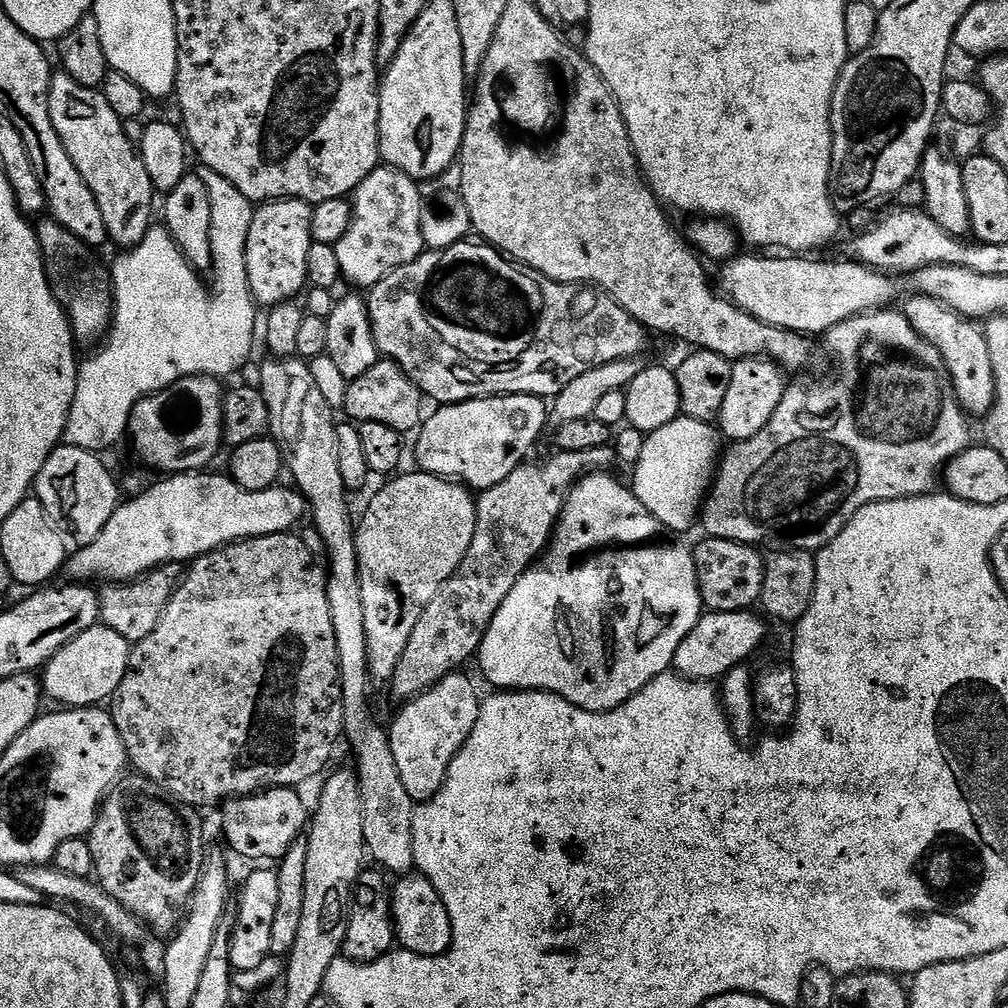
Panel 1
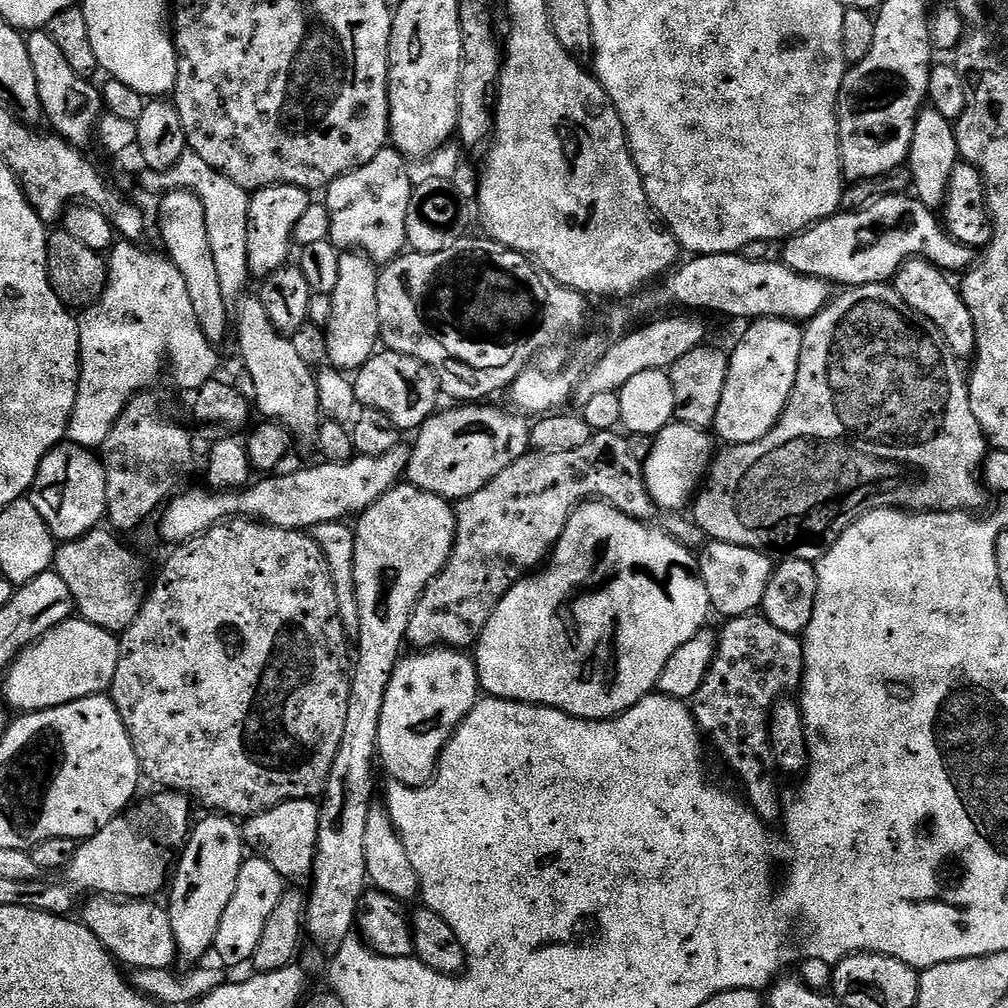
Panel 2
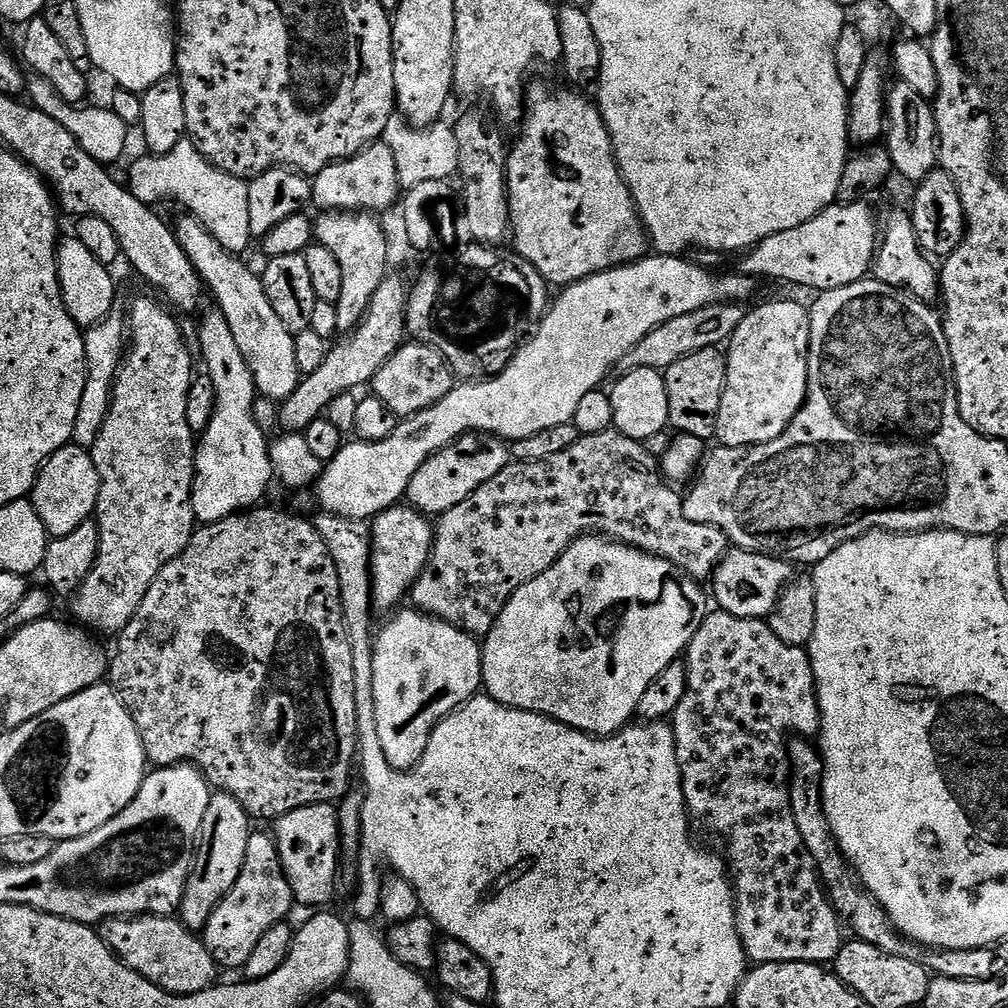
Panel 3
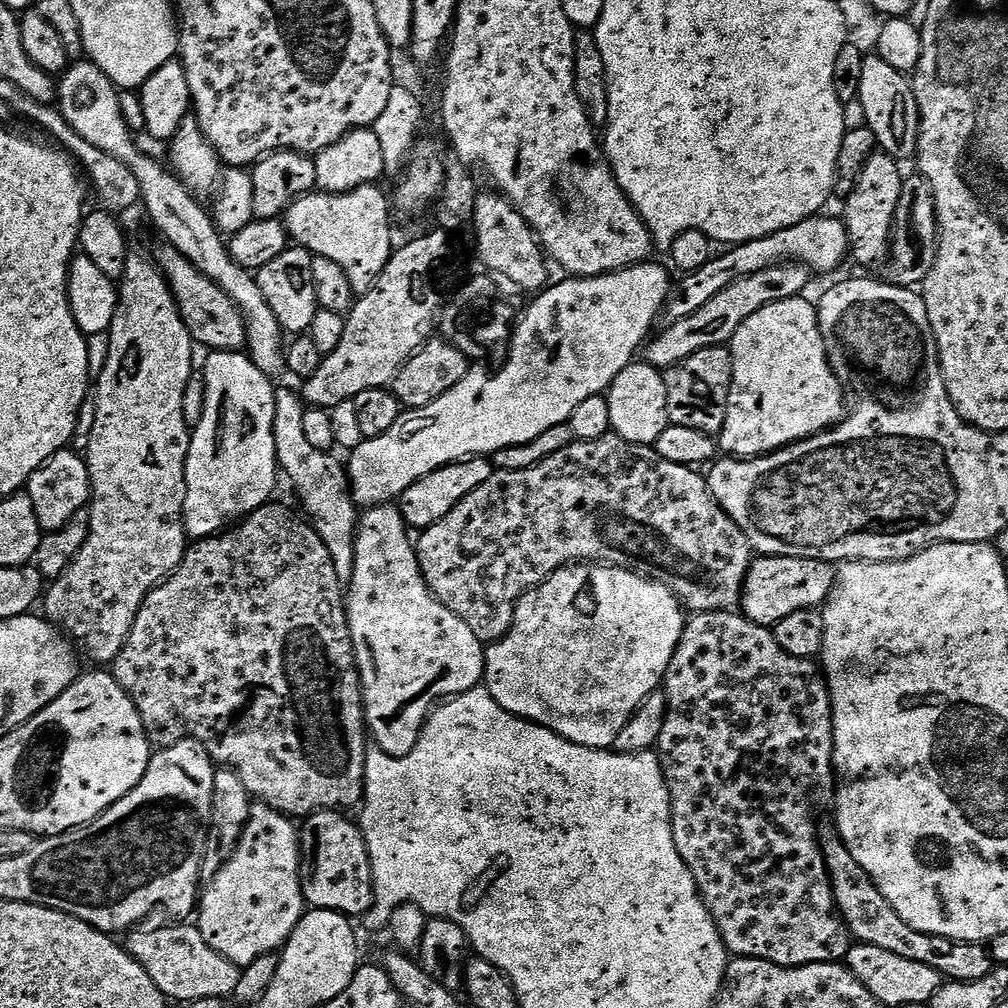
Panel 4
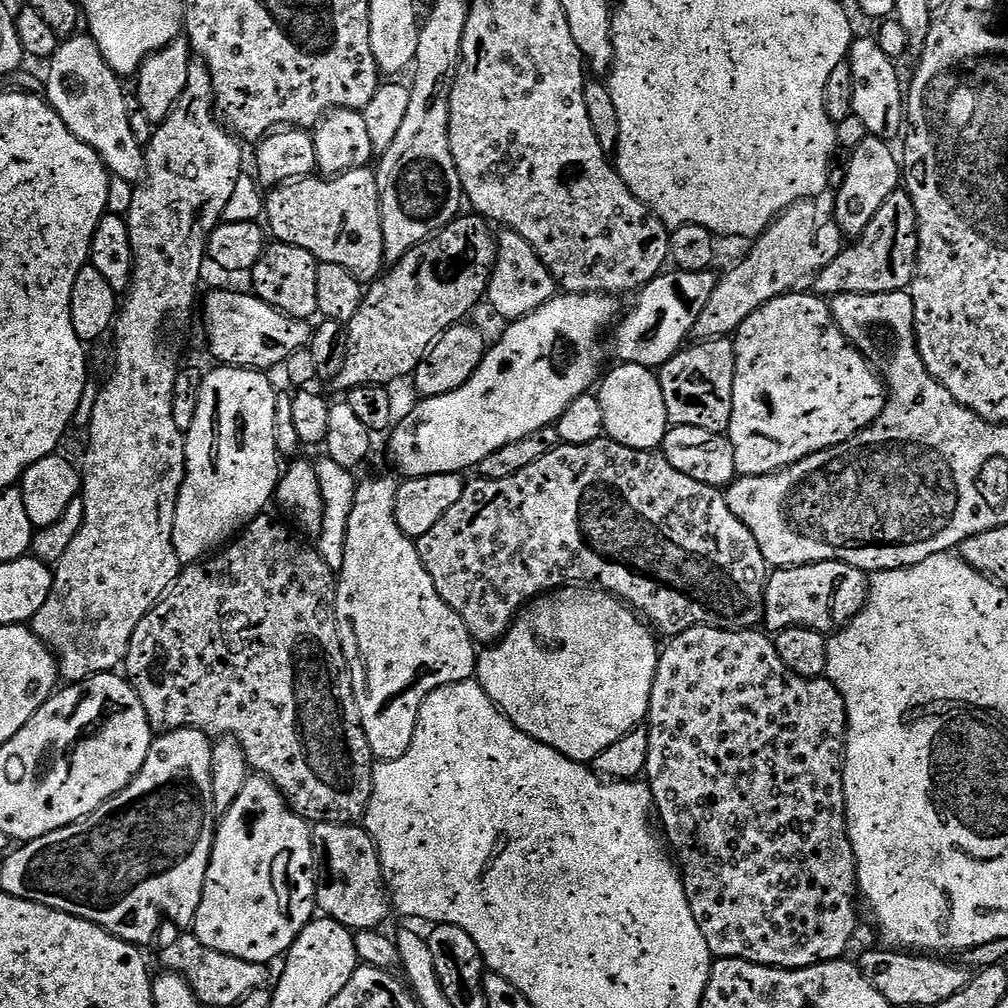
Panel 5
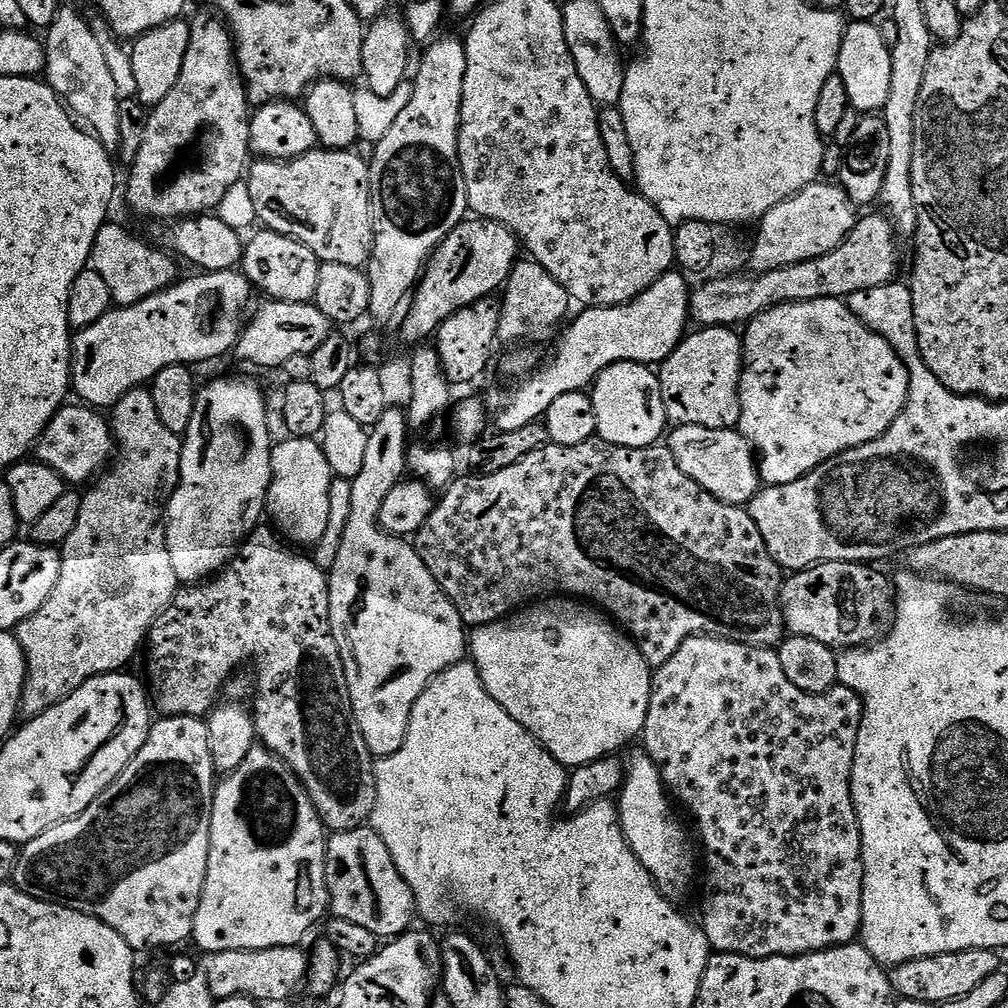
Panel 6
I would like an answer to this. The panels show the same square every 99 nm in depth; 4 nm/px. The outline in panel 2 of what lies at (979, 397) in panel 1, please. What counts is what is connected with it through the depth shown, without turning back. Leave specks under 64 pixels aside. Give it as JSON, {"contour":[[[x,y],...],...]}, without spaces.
{"contour":[[[919,258],[908,260],[896,271],[894,277],[894,287],[902,302],[910,306],[910,310],[918,313],[923,320],[934,322],[938,330],[946,338],[950,350],[958,358],[975,357],[976,354],[976,327],[974,318],[966,306],[966,302],[960,297],[959,287],[955,283],[951,284],[949,277],[941,268],[935,268],[928,260]]]}

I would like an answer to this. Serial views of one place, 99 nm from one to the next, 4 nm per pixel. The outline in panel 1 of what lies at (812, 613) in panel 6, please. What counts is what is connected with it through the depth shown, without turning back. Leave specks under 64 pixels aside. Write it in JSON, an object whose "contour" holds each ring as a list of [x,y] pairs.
{"contour":[[[704,538],[700,545],[695,545],[692,557],[696,567],[696,577],[700,587],[700,599],[703,607],[710,612],[742,612],[753,607],[760,599],[764,585],[764,556],[756,553],[751,544],[739,544],[733,540],[713,540]]]}

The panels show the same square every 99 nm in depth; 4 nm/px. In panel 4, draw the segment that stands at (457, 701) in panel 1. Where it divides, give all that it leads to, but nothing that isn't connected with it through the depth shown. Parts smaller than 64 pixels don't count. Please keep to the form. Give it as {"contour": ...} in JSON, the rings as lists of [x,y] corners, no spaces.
{"contour":[[[395,503],[365,507],[356,526],[354,574],[346,586],[348,629],[360,672],[360,691],[364,694],[366,728],[383,755],[397,758],[414,750],[433,708],[453,696],[469,692],[483,681],[486,651],[485,645],[474,638],[470,626],[433,598],[416,557],[413,537],[407,536],[409,532]]]}

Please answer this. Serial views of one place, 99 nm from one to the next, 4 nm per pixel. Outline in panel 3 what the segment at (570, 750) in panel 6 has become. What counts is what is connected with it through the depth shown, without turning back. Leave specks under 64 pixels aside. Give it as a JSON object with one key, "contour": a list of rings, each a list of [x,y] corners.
{"contour":[[[589,534],[589,535],[586,535],[586,536],[579,536],[579,537],[578,537],[578,539],[576,539],[576,541],[575,541],[575,542],[574,542],[574,543],[573,543],[573,544],[571,544],[571,545],[570,545],[570,546],[569,546],[569,547],[568,547],[568,548],[567,548],[567,549],[566,549],[566,551],[564,551],[564,552],[563,552],[563,554],[562,554],[562,555],[561,555],[561,556],[560,556],[560,557],[559,557],[559,558],[558,558],[558,562],[554,562],[554,566],[550,566],[550,570],[546,570],[546,574],[538,574],[538,578],[534,578],[534,579],[533,579],[533,580],[531,580],[531,581],[530,581],[530,582],[526,582],[526,586],[522,586],[522,587],[521,587],[521,588],[520,588],[520,589],[518,589],[518,591],[517,591],[517,592],[516,592],[516,593],[515,593],[515,594],[514,594],[514,595],[512,595],[512,596],[511,596],[511,597],[510,597],[510,598],[509,598],[509,600],[508,600],[508,601],[507,601],[507,602],[506,602],[506,606],[505,606],[505,607],[504,607],[504,609],[503,609],[503,610],[502,610],[502,614],[501,614],[501,615],[500,615],[500,617],[498,617],[498,619],[497,619],[497,620],[496,620],[496,621],[495,621],[495,622],[494,622],[494,626],[493,626],[493,627],[492,627],[492,628],[491,628],[491,629],[490,629],[490,631],[489,631],[489,632],[488,632],[488,634],[487,634],[487,636],[485,636],[485,637],[483,637],[483,640],[482,640],[482,684],[483,684],[483,687],[484,687],[484,688],[485,688],[485,689],[486,689],[486,692],[487,692],[487,695],[489,695],[489,696],[491,696],[491,697],[492,697],[492,699],[493,699],[493,700],[496,700],[496,701],[497,701],[497,702],[499,702],[499,703],[500,703],[500,704],[505,704],[505,705],[506,705],[506,706],[510,706],[510,707],[511,707],[511,708],[517,708],[517,709],[518,709],[518,710],[530,710],[530,711],[531,711],[531,712],[537,712],[537,713],[538,713],[538,714],[542,714],[542,715],[543,715],[543,716],[548,716],[548,717],[549,717],[549,718],[551,718],[551,720],[557,720],[557,721],[558,721],[558,722],[562,722],[562,723],[563,723],[563,724],[565,724],[565,725],[566,725],[566,726],[570,726],[570,727],[571,727],[571,728],[577,728],[577,730],[579,730],[579,731],[580,731],[580,732],[586,732],[586,733],[588,733],[588,735],[589,735],[589,736],[594,736],[594,737],[597,737],[597,738],[607,738],[607,737],[610,737],[610,736],[613,736],[613,734],[614,734],[614,733],[616,733],[616,732],[619,732],[619,731],[620,731],[620,729],[621,729],[621,728],[623,728],[623,727],[625,727],[625,725],[627,725],[627,724],[628,724],[628,723],[629,723],[629,721],[631,721],[631,720],[632,720],[632,719],[633,719],[633,717],[635,717],[635,716],[636,716],[636,711],[637,711],[637,710],[638,710],[638,702],[642,702],[642,694],[646,694],[646,690],[650,690],[650,686],[651,686],[651,685],[652,685],[652,684],[653,684],[653,682],[655,682],[655,681],[656,681],[656,679],[657,679],[657,678],[659,678],[659,677],[660,677],[660,675],[661,675],[661,674],[662,674],[662,670],[666,670],[666,666],[670,666],[670,665],[671,665],[671,664],[673,664],[673,663],[674,663],[674,661],[676,661],[676,660],[678,660],[678,659],[681,659],[681,657],[683,657],[683,656],[684,656],[684,655],[685,655],[685,653],[687,653],[687,650],[688,650],[688,644],[689,644],[689,643],[690,643],[690,641],[691,641],[691,640],[692,640],[692,639],[693,639],[693,638],[694,638],[694,634],[698,634],[698,626],[702,626],[702,622],[703,622],[703,621],[704,621],[704,617],[705,617],[705,616],[707,616],[707,615],[708,615],[708,613],[709,613],[709,611],[710,611],[710,605],[708,605],[708,600],[709,600],[709,597],[708,597],[708,596],[707,596],[707,595],[706,595],[706,592],[705,592],[705,596],[706,596],[706,597],[704,597],[704,592],[703,592],[703,590],[702,590],[702,589],[700,589],[700,588],[703,588],[703,587],[702,587],[702,584],[701,584],[701,581],[698,581],[698,580],[695,580],[695,579],[694,579],[694,578],[693,578],[693,577],[692,577],[692,576],[689,576],[689,575],[688,575],[688,573],[686,573],[686,572],[683,572],[683,570],[681,570],[681,569],[680,569],[680,568],[679,568],[679,567],[678,567],[678,566],[674,566],[674,565],[673,565],[673,564],[672,564],[672,563],[670,563],[670,562],[669,562],[669,560],[663,560],[663,558],[661,558],[661,556],[653,556],[653,555],[652,555],[652,553],[651,553],[651,552],[644,552],[644,551],[643,551],[643,550],[641,550],[641,548],[632,548],[632,547],[630,547],[630,546],[629,546],[629,545],[628,545],[628,544],[622,544],[622,543],[619,543],[619,542],[613,542],[613,541],[611,541],[611,540],[609,540],[609,539],[607,539],[607,538],[605,538],[605,537],[603,537],[603,536],[601,536],[601,535],[599,535],[599,534]]]}

